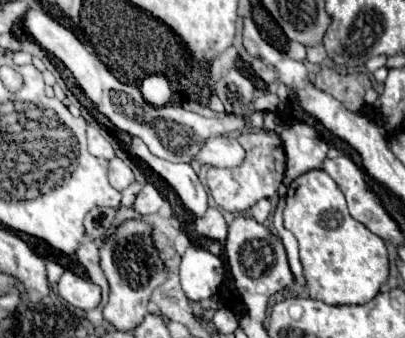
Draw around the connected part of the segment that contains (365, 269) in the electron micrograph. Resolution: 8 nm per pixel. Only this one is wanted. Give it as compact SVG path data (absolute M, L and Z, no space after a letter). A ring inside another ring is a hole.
M323 170L305 172L291 182L287 192L287 206L283 212L283 226L291 230L299 242L301 264L309 284L309 296L313 300L321 300L325 304L365 304L381 292L381 286L389 278L387 246L361 222L351 218L343 192Z

